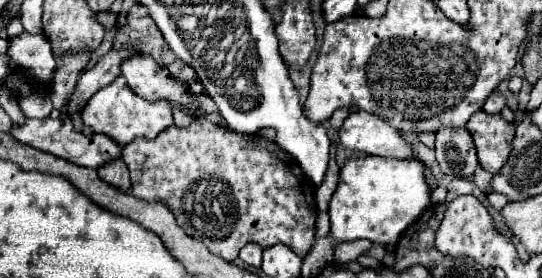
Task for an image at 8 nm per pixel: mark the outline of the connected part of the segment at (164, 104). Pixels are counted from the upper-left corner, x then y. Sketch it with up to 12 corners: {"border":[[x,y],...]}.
{"border":[[118,76],[82,110],[94,132],[126,146],[174,124],[168,100],[148,102]]}

